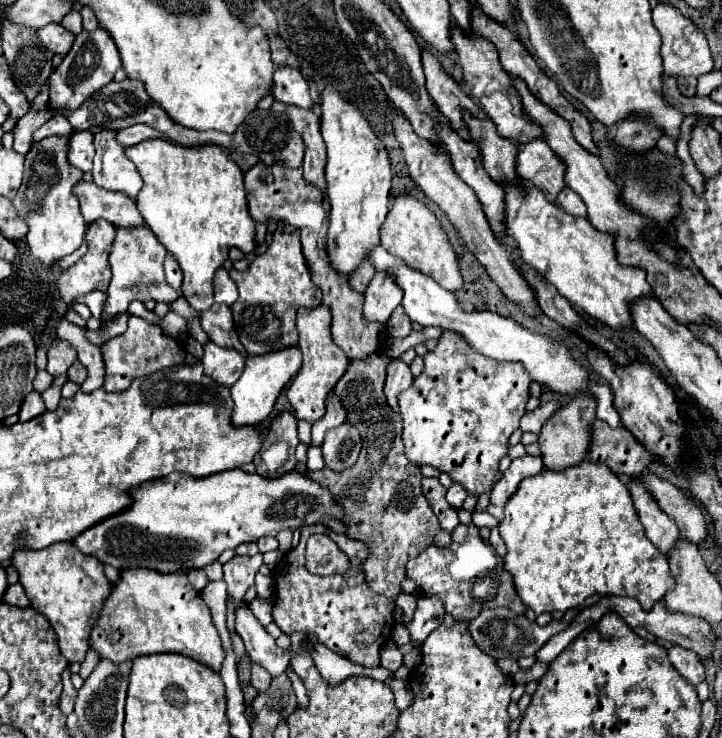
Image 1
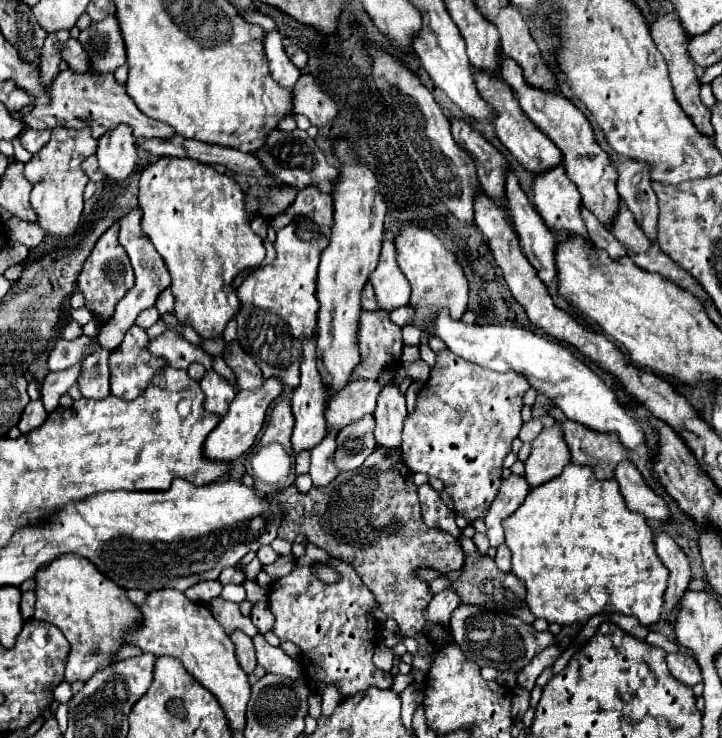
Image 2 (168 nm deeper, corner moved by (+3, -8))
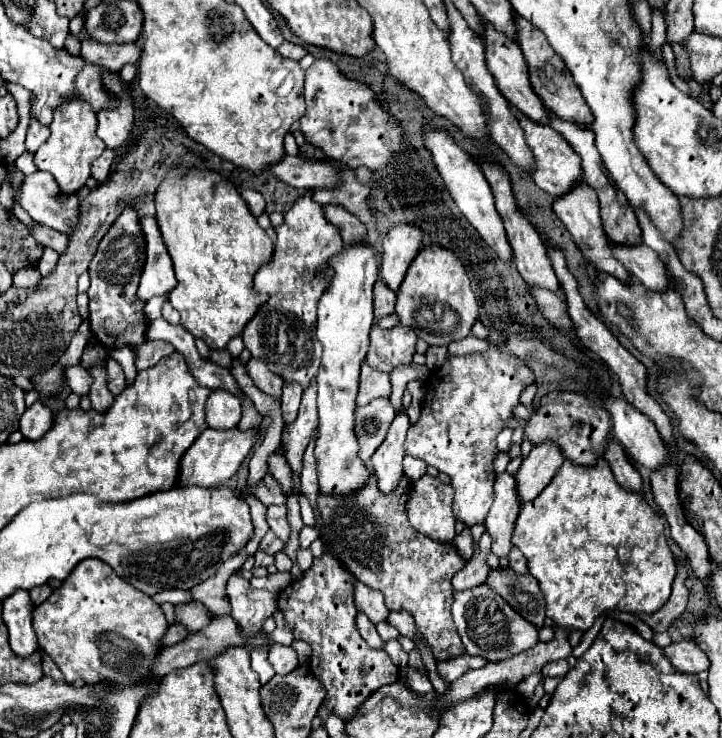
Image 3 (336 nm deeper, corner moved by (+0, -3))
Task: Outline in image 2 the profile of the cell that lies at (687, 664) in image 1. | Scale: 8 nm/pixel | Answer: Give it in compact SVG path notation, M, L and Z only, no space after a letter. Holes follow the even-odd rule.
M678 651L678 653L668 653L668 655L666 655L666 663L668 663L668 667L670 667L670 673L672 673L678 681L682 681L682 683L686 683L686 685L690 685L690 687L694 687L696 683L702 681L700 667L698 667L698 663L696 663L696 659L694 659L692 655L682 653L682 651Z

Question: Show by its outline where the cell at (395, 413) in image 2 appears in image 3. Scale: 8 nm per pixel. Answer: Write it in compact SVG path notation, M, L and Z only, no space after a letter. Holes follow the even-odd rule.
M405 410L397 412L389 430L387 430L387 436L383 440L383 444L375 450L371 462L373 462L373 472L377 474L377 480L379 480L379 488L383 494L389 494L391 490L395 490L397 482L401 480L403 476L403 442L405 442L405 434L409 430L411 422L409 422L409 416Z

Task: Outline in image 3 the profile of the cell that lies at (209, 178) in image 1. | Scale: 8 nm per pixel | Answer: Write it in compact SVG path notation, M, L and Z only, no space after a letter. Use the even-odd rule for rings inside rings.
M171 168L155 192L155 208L157 224L177 276L177 286L167 298L181 314L181 324L193 336L203 338L209 348L225 348L233 336L243 332L249 318L265 302L263 294L253 292L253 276L273 256L273 242L257 224L235 184L213 170Z

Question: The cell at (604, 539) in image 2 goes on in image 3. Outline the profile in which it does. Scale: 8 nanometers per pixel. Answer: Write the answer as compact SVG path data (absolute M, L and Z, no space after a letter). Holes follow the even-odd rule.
M601 458L595 466L575 466L573 462L565 460L555 478L549 486L533 500L523 502L519 518L513 528L513 544L523 552L527 558L529 574L537 578L545 604L547 616L557 622L559 630L551 642L538 642L533 648L525 650L517 658L509 658L505 662L489 662L479 670L469 670L461 678L457 678L451 688L441 696L433 694L420 694L411 689L418 699L423 700L430 714L435 720L441 718L441 706L453 706L461 700L467 700L473 694L479 694L485 686L499 686L505 684L509 688L517 686L531 674L541 672L543 664L567 658L571 654L571 646L567 642L569 630L589 630L599 614L605 610L621 610L631 614L653 614L657 612L671 594L671 584L677 574L675 558L667 546L665 538L665 524L663 520L649 508L643 496L633 494L617 486L611 466Z

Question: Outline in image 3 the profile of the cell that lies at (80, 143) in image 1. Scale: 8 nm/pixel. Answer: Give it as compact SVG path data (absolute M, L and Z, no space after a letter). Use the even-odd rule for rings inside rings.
M105 150L93 164L91 164L91 176L99 182L103 182L109 174L111 174L111 164L113 164L115 152L113 150Z

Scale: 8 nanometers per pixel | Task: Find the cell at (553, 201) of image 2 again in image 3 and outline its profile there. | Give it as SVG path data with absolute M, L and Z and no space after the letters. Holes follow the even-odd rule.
M577 182L577 186L573 186L573 190L565 192L563 196L555 198L553 202L553 212L557 214L557 218L565 224L565 228L569 230L573 242L577 244L577 248L581 250L583 258L593 262L595 264L595 270L597 272L607 272L623 282L629 282L629 274L627 270L621 266L621 262L617 262L613 258L613 252L609 250L609 242L607 242L607 236L603 232L603 226L601 226L601 218L599 218L599 208L597 208L597 194L585 184L585 182Z

